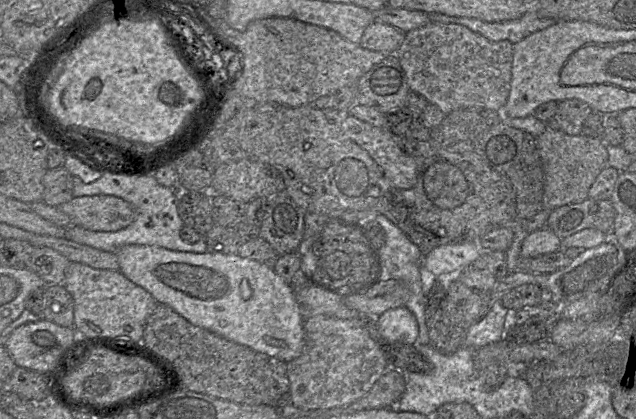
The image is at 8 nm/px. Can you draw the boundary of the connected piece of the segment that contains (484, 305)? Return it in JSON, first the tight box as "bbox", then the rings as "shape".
{"bbox":[425,277,492,354],"shape":[[[436,277],[436,281],[431,281],[425,310],[430,345],[442,354],[451,354],[463,347],[469,327],[489,312],[492,302],[491,292],[470,288],[454,277]]]}

